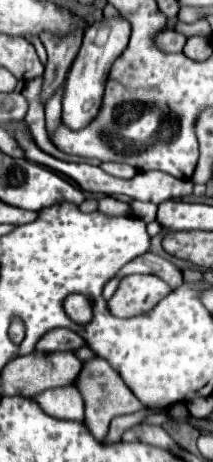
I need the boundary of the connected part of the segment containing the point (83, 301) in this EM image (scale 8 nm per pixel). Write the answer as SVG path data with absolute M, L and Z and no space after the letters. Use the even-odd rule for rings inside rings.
M81 294L67 296L67 300L65 300L65 312L77 324L87 324L91 320L91 316L93 316L91 314L91 302L85 296L81 296Z

